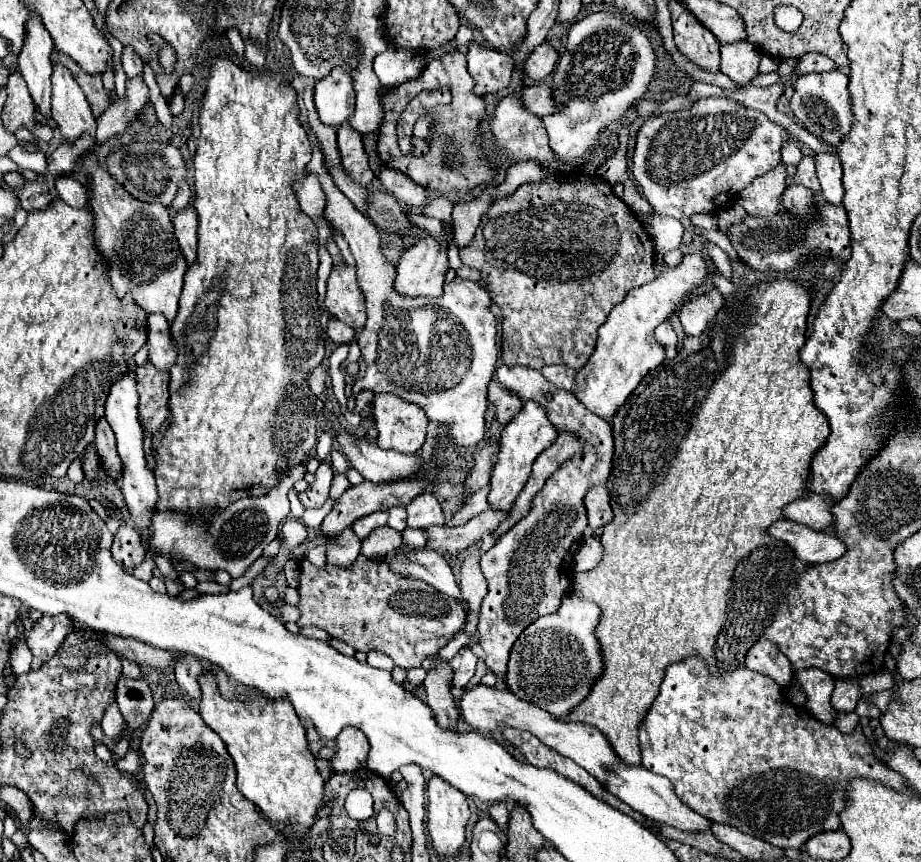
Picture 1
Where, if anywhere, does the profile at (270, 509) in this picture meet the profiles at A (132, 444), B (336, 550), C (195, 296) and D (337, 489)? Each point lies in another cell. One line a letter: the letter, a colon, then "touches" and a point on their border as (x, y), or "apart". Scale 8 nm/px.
A: touches (150, 520)
B: apart
C: touches (235, 500)
D: apart

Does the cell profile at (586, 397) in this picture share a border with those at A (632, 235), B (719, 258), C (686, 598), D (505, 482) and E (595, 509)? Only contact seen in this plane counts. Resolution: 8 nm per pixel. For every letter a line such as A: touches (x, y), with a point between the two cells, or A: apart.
A: touches (608, 314)
B: touches (707, 258)
C: touches (635, 388)
D: apart
E: apart

